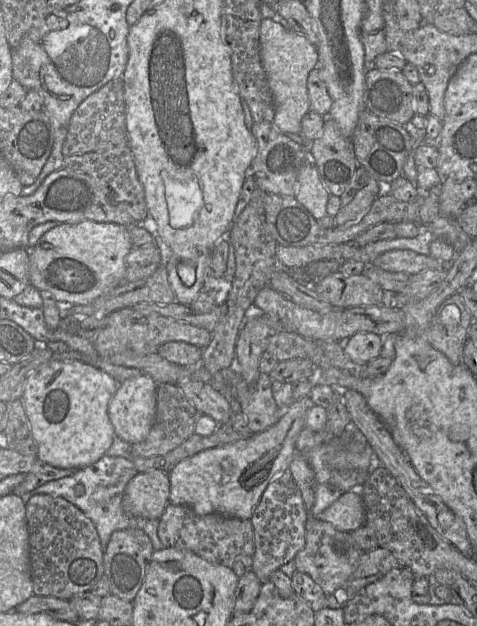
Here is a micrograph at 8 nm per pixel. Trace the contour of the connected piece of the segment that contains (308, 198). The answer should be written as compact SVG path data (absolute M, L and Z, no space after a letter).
M305 162L298 174L295 199L318 221L327 216L330 196L321 181L315 163Z

